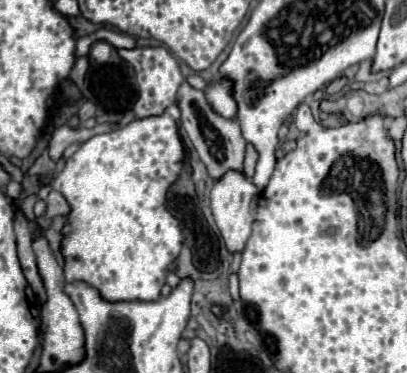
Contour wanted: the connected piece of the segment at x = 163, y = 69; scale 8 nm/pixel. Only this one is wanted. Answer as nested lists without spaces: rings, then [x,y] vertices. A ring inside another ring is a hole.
[[[133,48],[133,50],[119,50],[119,56],[133,68],[135,72],[135,86],[139,92],[139,98],[133,106],[135,118],[149,118],[149,116],[161,116],[167,106],[175,104],[177,90],[183,84],[183,74],[177,66],[177,60],[163,48]]]

